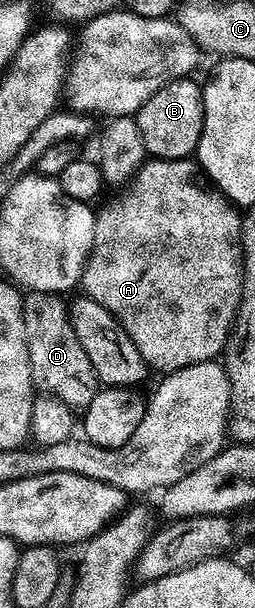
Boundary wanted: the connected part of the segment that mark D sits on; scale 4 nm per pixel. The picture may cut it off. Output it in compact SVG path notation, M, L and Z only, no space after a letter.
M28 291L23 297L23 317L29 346L31 369L41 381L44 389L50 390L60 400L70 406L86 406L95 397L101 385L99 375L89 362L89 354L77 340L77 334L71 325L69 304L62 295L53 292Z

